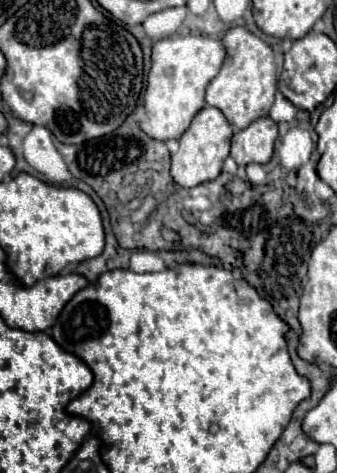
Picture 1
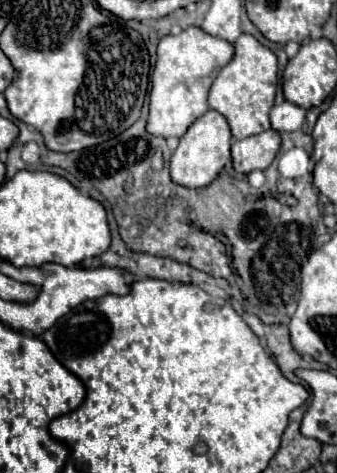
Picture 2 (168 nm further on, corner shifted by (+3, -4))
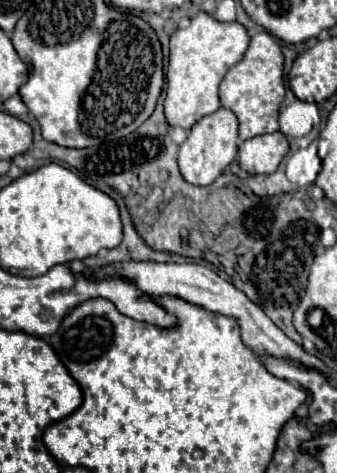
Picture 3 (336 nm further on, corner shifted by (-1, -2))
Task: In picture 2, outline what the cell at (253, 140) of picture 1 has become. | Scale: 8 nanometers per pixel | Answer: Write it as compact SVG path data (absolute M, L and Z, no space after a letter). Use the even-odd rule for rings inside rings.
M273 129L263 131L259 135L251 135L241 141L233 141L231 145L233 167L237 173L243 173L243 175L255 169L263 171L275 159L279 147L281 147L281 137Z

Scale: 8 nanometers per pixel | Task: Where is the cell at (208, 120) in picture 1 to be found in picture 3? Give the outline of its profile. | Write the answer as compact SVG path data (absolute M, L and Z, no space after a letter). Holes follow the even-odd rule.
M217 109L215 113L199 119L191 131L185 143L179 149L179 171L187 183L193 185L211 185L223 169L235 161L237 157L237 117L229 109Z

